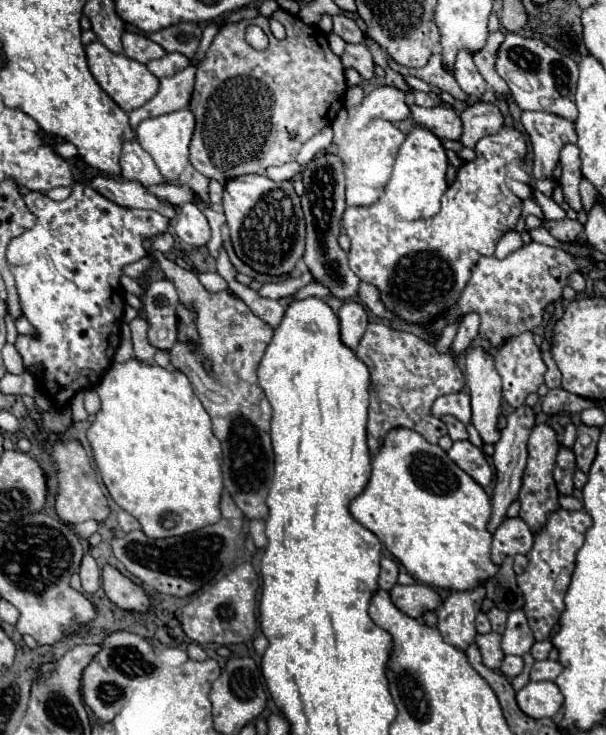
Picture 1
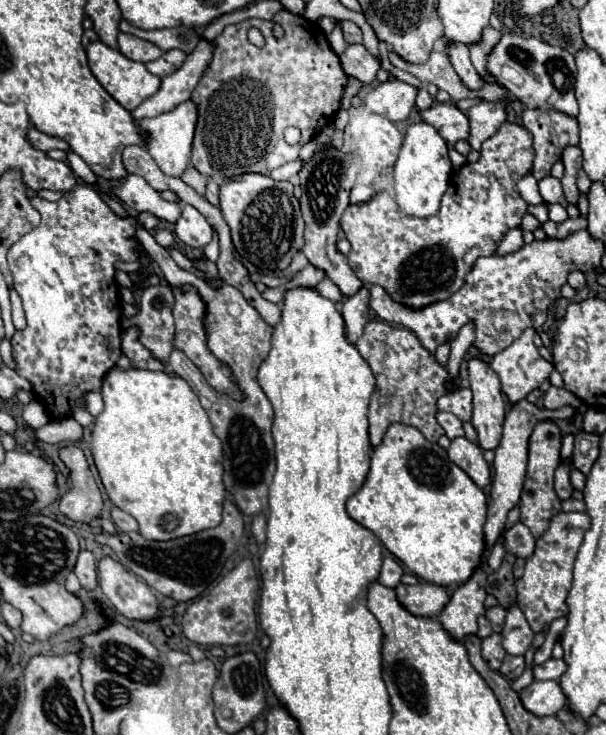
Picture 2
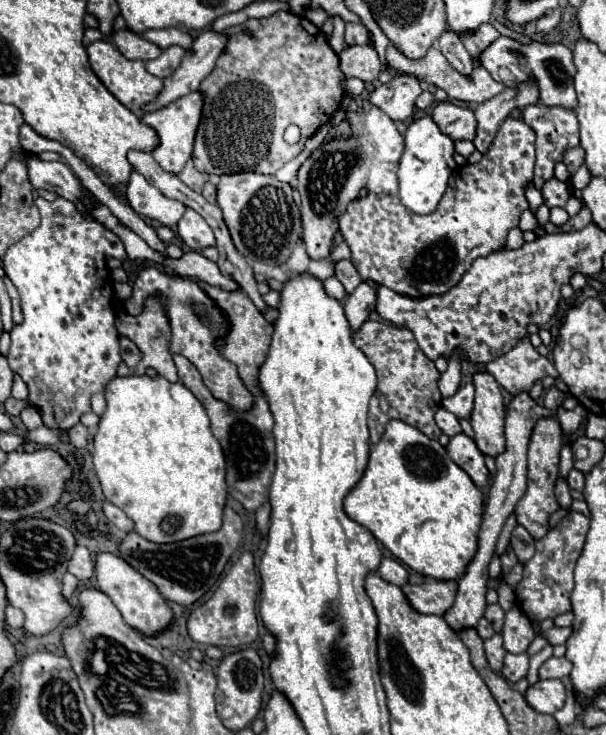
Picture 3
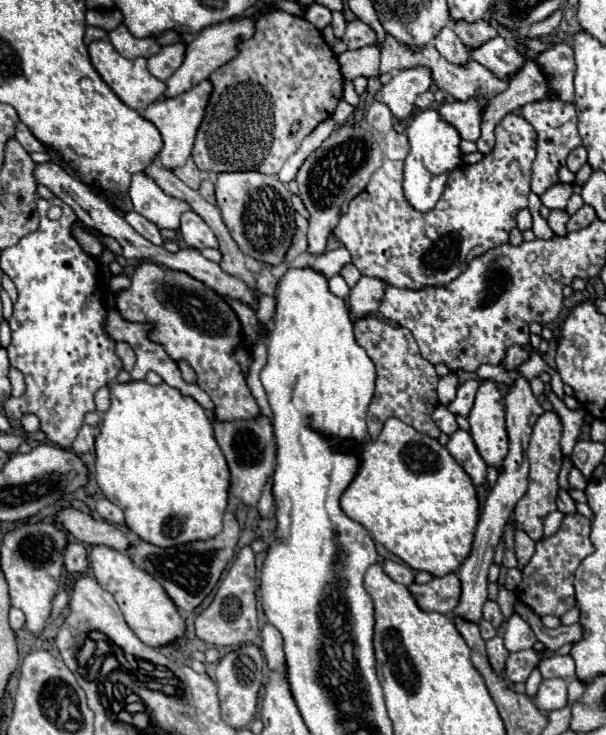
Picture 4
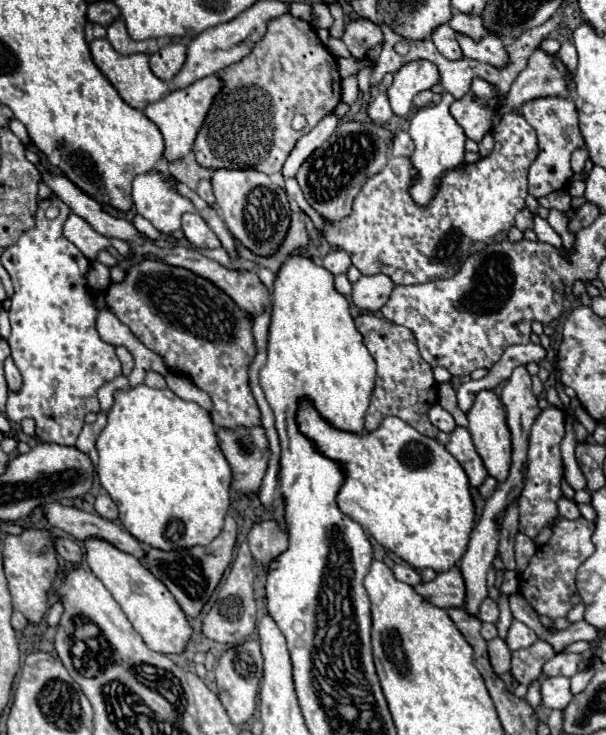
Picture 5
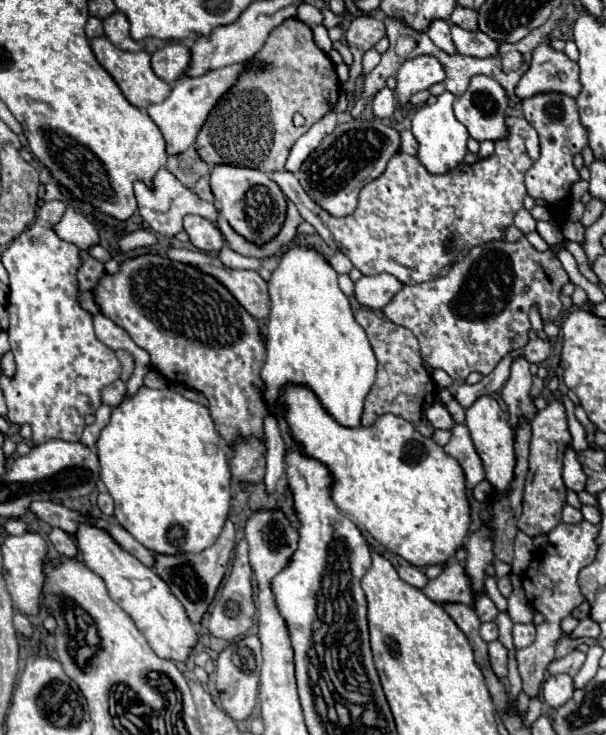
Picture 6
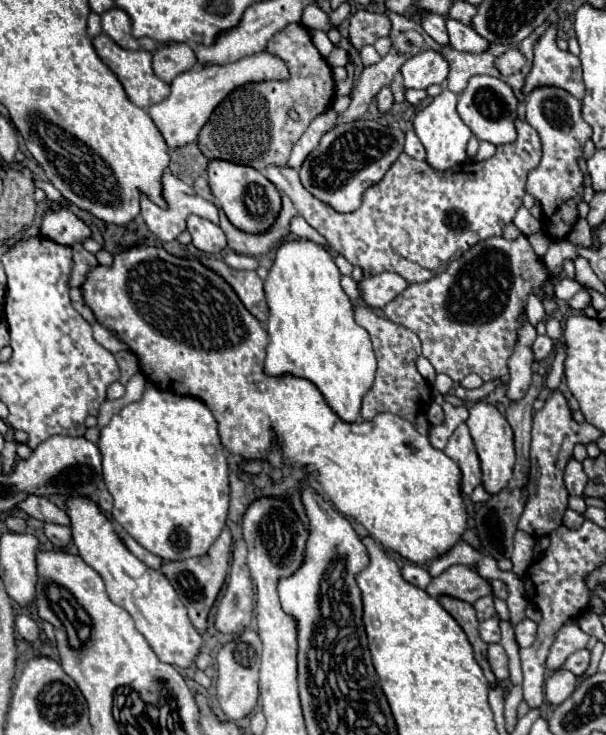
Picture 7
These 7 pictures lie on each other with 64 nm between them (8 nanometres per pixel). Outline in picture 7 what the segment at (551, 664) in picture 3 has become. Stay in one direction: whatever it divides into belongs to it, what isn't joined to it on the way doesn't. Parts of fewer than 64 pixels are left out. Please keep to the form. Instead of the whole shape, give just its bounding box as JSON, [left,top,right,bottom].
[564,648,590,676]

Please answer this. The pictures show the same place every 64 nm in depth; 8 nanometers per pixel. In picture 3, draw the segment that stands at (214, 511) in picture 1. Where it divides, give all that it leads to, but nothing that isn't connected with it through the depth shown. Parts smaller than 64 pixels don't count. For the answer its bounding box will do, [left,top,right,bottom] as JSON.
[92,376,228,544]

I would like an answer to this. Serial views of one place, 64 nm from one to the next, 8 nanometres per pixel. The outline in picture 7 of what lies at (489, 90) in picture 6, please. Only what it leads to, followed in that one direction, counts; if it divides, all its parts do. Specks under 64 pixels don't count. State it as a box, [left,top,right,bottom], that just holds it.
[458,76,518,146]

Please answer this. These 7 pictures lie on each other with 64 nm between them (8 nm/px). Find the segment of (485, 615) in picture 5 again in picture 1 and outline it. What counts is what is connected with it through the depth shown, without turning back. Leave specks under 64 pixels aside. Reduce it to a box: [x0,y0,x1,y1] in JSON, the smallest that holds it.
[488,608,506,634]

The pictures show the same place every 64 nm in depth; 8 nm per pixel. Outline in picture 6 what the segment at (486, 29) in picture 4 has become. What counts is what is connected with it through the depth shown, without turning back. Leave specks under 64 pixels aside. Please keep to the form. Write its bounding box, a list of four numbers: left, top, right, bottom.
[450,6,478,30]

